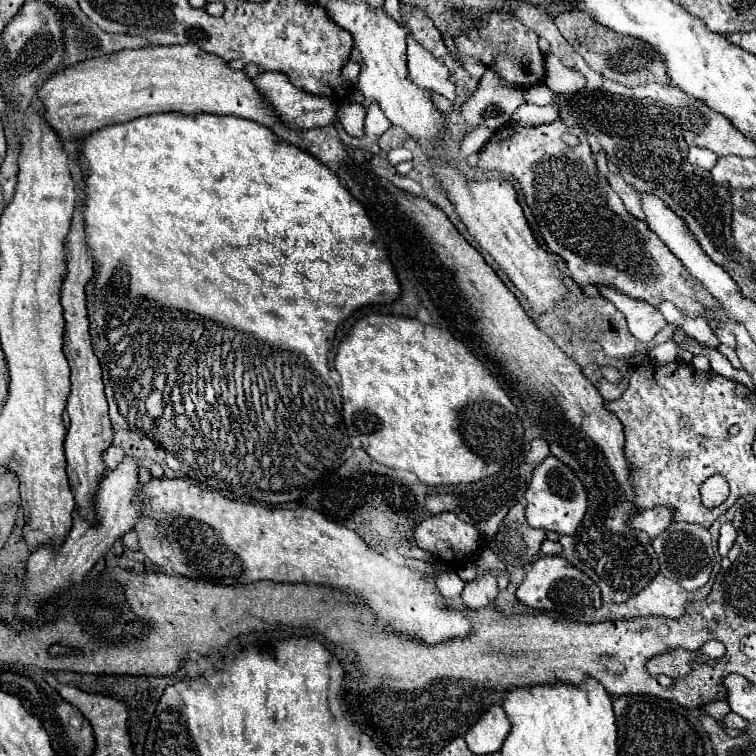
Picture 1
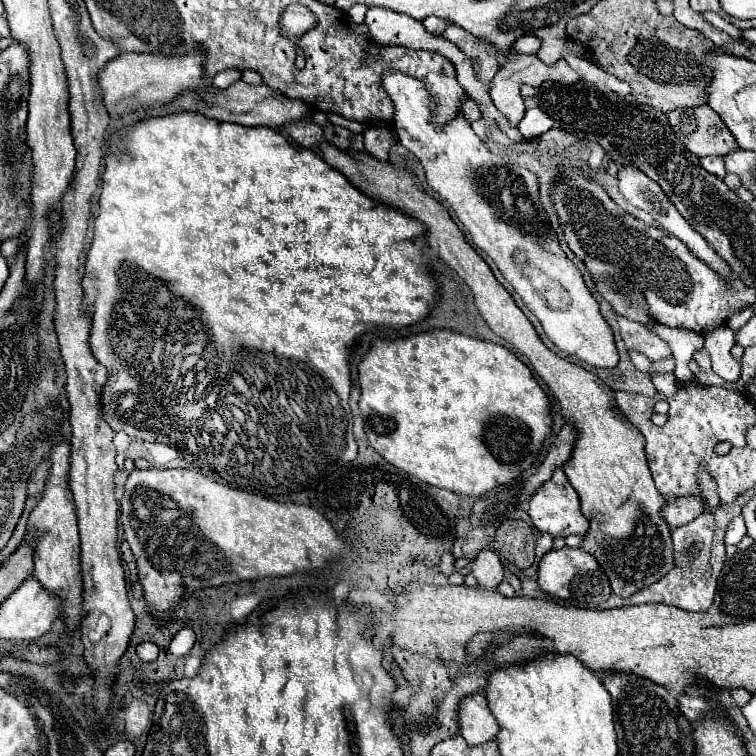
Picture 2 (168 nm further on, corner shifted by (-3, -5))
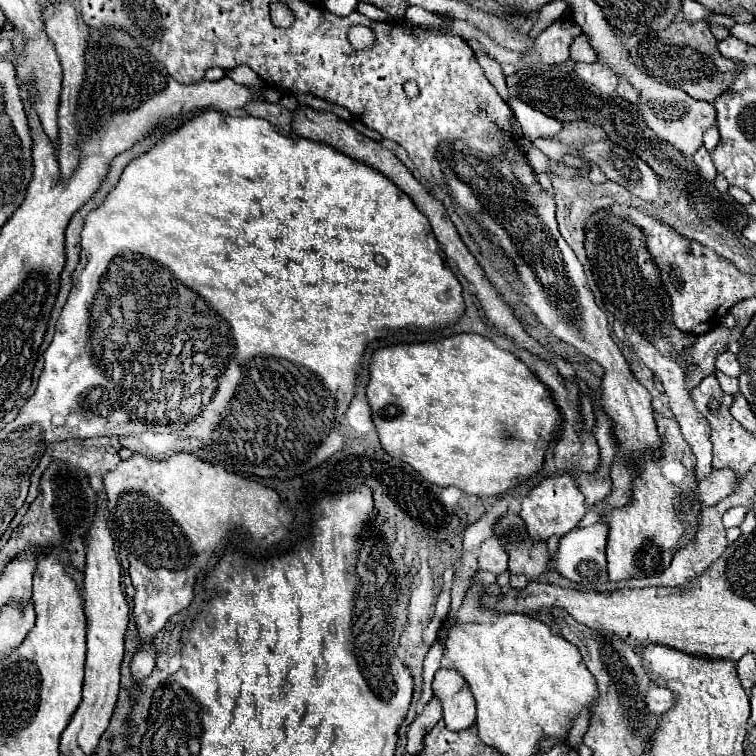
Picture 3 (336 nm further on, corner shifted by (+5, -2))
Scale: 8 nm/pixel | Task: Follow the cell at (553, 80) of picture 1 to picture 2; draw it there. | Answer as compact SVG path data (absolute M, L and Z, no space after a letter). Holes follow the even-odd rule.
M509 53L505 57L505 63L501 65L501 69L497 71L497 75L491 81L491 99L493 105L511 121L511 125L517 127L519 119L525 115L525 105L523 105L523 97L519 93L521 85L541 85L547 79L555 79L559 83L577 83L579 75L563 59L559 59L555 65L545 65L537 59L537 55L517 55L517 53Z

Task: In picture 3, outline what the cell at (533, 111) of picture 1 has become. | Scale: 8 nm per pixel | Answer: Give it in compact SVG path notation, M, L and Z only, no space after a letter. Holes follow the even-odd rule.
M511 96L509 104L513 106L515 118L517 118L517 122L521 124L521 130L523 130L523 138L527 138L527 140L553 138L563 128L563 124L559 120L553 120L551 116L537 112L535 108L521 102L519 98Z

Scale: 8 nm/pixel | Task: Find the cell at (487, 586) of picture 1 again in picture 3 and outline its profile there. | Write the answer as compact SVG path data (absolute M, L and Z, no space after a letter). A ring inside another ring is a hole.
M491 536L481 544L481 554L479 554L479 568L489 570L493 574L503 574L507 572L507 552L503 548L503 542L499 536Z

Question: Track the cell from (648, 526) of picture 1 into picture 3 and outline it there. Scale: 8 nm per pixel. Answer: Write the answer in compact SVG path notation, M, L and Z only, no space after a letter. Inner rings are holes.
M731 468L713 470L705 480L699 482L697 500L703 506L713 506L725 496L729 496L737 488L737 484L741 484L741 480L737 480L737 474Z

